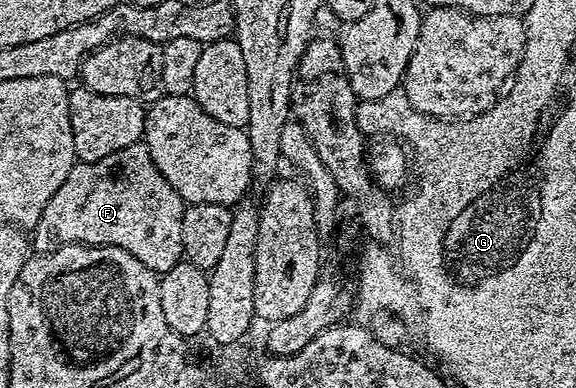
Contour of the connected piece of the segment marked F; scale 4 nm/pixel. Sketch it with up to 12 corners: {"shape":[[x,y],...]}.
{"shape":[[143,143],[75,163],[37,253],[110,245],[160,275],[186,202]]}

